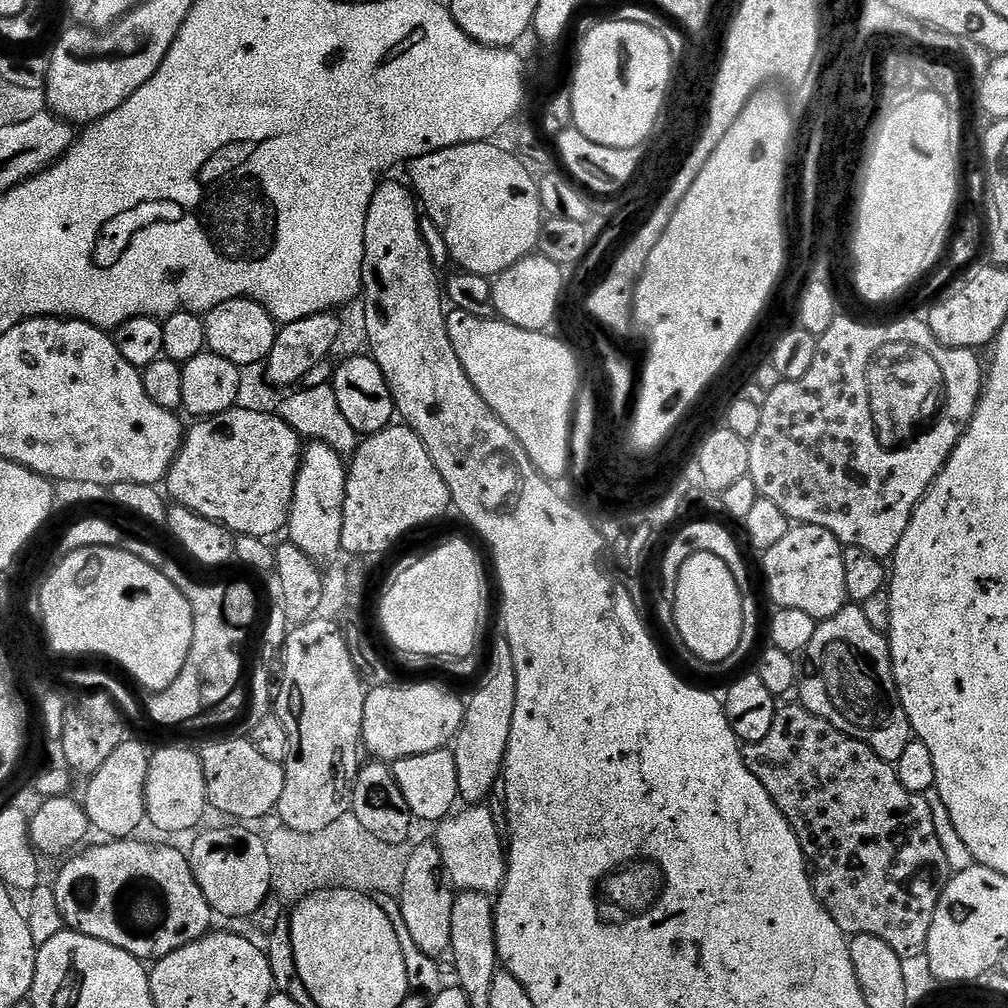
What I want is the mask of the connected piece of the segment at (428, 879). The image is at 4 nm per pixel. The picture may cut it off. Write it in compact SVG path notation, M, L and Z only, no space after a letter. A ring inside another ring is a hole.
M435 843L420 844L408 852L406 870L398 893L402 922L406 922L414 946L422 950L424 955L435 958L447 953L451 946L451 908L454 892L451 887L444 888L440 852ZM440 876L441 880L440 881Z

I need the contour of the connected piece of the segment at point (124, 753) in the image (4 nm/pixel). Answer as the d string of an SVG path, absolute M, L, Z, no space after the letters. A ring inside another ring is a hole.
M124 738L113 753L104 758L102 766L91 773L88 793L82 796L84 812L93 829L105 832L108 838L128 838L141 823L146 820L144 811L144 795L146 794L146 774L150 748L143 739L130 740Z

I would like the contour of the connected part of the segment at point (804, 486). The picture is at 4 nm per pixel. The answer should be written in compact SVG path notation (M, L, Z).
M844 314L837 315L830 330L826 330L816 341L816 353L814 362L810 362L810 370L806 370L802 378L781 380L770 389L765 404L760 406L762 423L754 438L748 441L748 476L752 478L759 495L777 504L789 521L822 526L822 530L830 530L840 544L866 550L866 554L888 558L895 552L898 542L902 542L902 534L906 534L906 526L910 526L914 510L946 462L942 462L940 450L928 452L922 440L906 452L885 453L882 457L874 458L875 443L870 442L868 408L876 408L882 418L888 416L888 426L898 420L900 424L910 424L914 418L928 414L928 408L936 402L944 404L944 398L948 398L947 382L950 382L952 394L956 388L960 392L960 396L956 396L956 406L976 410L986 379L985 369L982 364L980 368L980 360L976 357L979 355L971 348L956 348L954 360L952 354L944 358L944 362L948 360L948 364L954 364L948 366L946 377L936 356L923 346L928 336L918 334L927 328L928 325L920 318L876 325L859 324Z

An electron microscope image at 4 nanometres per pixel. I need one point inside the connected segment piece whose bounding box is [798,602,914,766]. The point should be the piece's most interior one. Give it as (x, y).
(847, 680)

